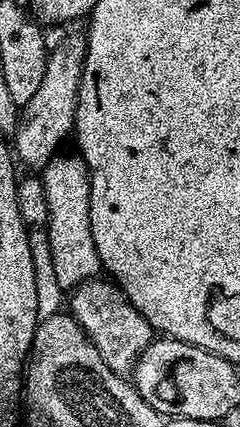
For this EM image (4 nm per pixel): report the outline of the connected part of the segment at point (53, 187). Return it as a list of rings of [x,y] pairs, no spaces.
[[[64,151],[56,154],[54,158],[41,170],[41,179],[44,184],[45,199],[48,202],[48,216],[45,223],[47,230],[47,252],[51,255],[51,272],[55,280],[66,290],[74,290],[78,284],[98,277],[101,272],[97,246],[93,242],[93,230],[89,218],[89,206],[91,205],[91,175],[87,173],[87,163],[83,157],[74,151]]]

